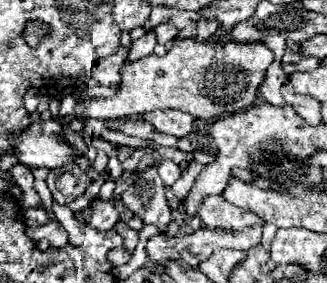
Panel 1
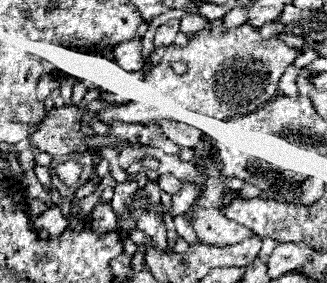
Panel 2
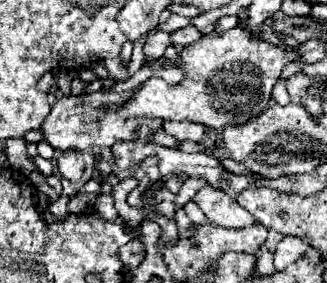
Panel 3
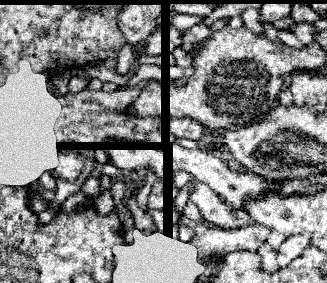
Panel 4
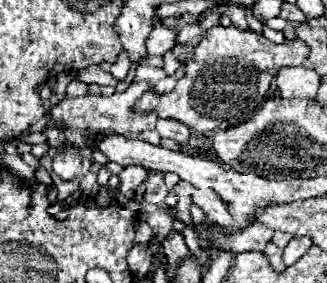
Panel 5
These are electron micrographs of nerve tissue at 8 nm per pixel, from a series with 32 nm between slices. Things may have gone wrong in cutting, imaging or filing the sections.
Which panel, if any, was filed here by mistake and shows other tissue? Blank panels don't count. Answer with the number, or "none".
none

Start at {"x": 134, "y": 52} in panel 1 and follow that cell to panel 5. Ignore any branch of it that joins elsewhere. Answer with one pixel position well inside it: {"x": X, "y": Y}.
{"x": 162, "y": 41}

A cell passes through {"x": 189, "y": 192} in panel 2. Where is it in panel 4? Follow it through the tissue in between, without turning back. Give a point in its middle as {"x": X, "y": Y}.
{"x": 182, "y": 199}

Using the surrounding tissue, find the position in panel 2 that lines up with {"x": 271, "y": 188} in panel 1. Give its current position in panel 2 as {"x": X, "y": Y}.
{"x": 273, "y": 200}

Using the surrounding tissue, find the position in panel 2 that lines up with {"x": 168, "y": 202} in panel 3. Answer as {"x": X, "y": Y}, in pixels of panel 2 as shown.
{"x": 160, "y": 214}

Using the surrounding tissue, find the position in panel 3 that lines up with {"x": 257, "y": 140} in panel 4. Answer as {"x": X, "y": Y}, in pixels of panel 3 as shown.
{"x": 256, "y": 137}

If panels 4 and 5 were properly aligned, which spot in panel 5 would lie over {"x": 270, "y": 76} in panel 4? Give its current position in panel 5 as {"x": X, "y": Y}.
{"x": 258, "y": 73}

